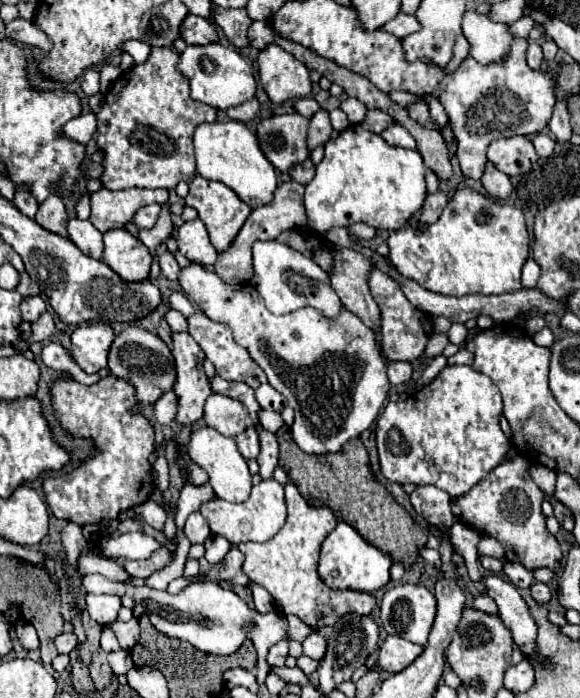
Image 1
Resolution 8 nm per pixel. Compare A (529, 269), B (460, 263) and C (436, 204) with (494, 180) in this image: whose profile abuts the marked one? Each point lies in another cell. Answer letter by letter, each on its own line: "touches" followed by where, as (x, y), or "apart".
A: apart
B: touches (497, 198)
C: apart

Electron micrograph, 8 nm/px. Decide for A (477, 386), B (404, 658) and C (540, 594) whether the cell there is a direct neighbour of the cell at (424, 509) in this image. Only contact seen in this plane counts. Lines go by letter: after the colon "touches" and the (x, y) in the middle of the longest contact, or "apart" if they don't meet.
A: touches (437, 487)
B: apart
C: apart

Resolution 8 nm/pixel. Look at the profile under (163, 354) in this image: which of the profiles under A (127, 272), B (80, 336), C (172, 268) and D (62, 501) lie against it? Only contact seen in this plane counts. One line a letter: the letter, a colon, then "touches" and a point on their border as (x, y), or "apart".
A: apart
B: touches (109, 350)
C: apart
D: touches (130, 382)

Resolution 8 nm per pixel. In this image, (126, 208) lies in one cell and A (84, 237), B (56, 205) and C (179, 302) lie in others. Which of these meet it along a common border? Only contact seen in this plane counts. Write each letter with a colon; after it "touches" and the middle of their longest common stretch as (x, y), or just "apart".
A: touches (95, 226)
B: apart
C: apart

